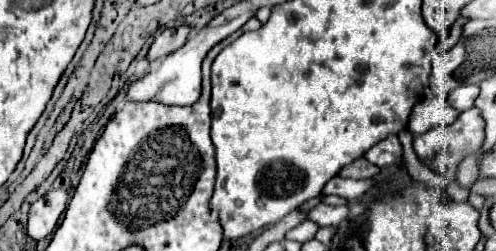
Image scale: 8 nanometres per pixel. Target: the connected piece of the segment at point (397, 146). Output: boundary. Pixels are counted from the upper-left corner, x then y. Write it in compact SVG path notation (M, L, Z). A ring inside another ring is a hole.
M388 136L386 140L374 144L364 158L368 158L372 164L380 166L380 168L388 168L394 166L402 160L402 144L398 140L398 136Z

